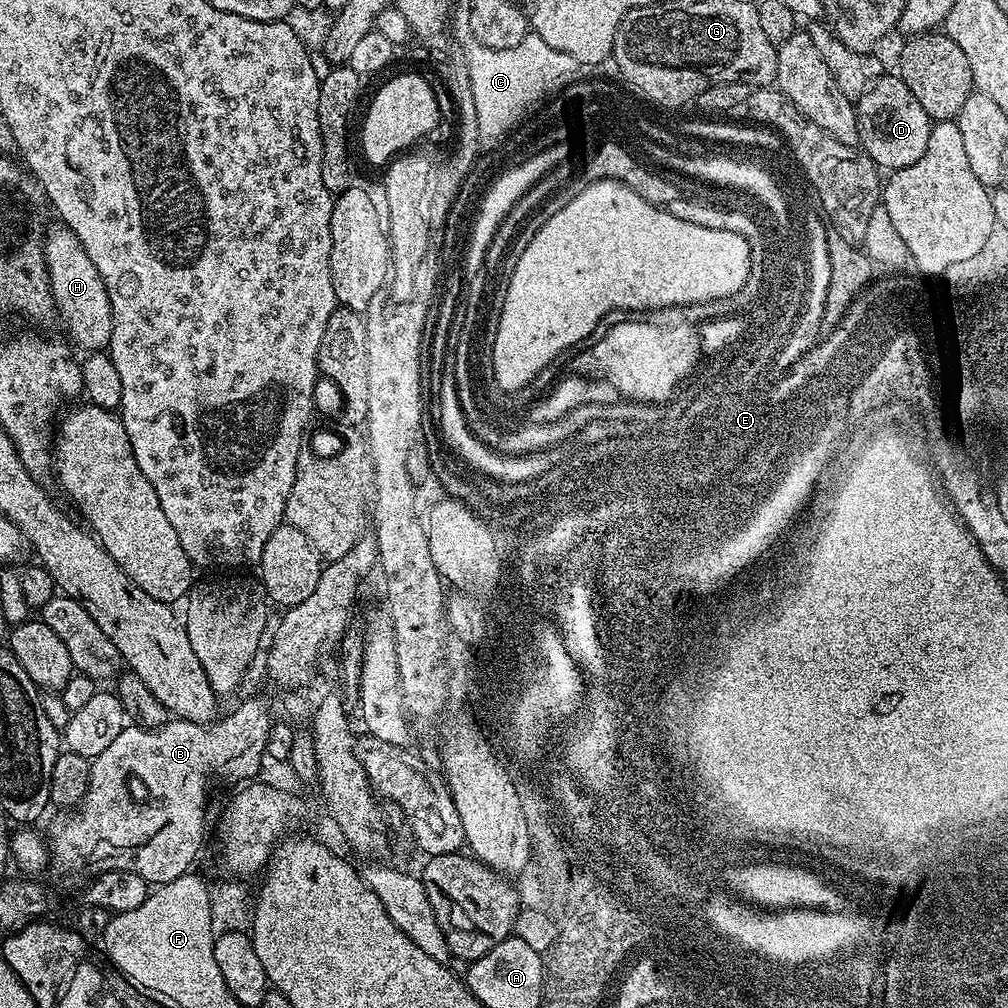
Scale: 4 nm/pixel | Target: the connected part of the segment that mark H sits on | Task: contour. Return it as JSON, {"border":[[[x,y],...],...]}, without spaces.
{"border":[[[63,226],[55,227],[49,227],[44,233],[44,257],[48,267],[50,290],[59,319],[64,319],[64,328],[69,336],[67,339],[77,349],[107,349],[112,333],[112,307],[106,282],[102,282],[98,266],[90,262],[90,254],[86,254],[82,242],[78,242],[76,235]]]}

